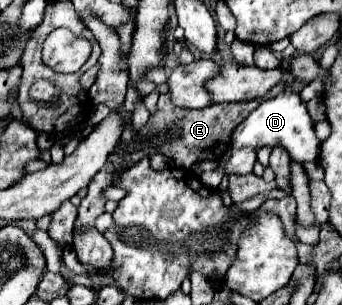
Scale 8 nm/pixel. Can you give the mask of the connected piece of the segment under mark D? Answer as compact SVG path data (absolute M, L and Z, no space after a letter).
M285 90L283 94L265 100L257 110L253 110L237 128L235 134L231 134L231 150L239 150L239 148L255 148L259 150L261 146L283 146L289 156L299 162L315 162L319 158L319 146L321 142L315 136L313 130L313 120L307 114L305 102L299 98L297 92L289 92Z

